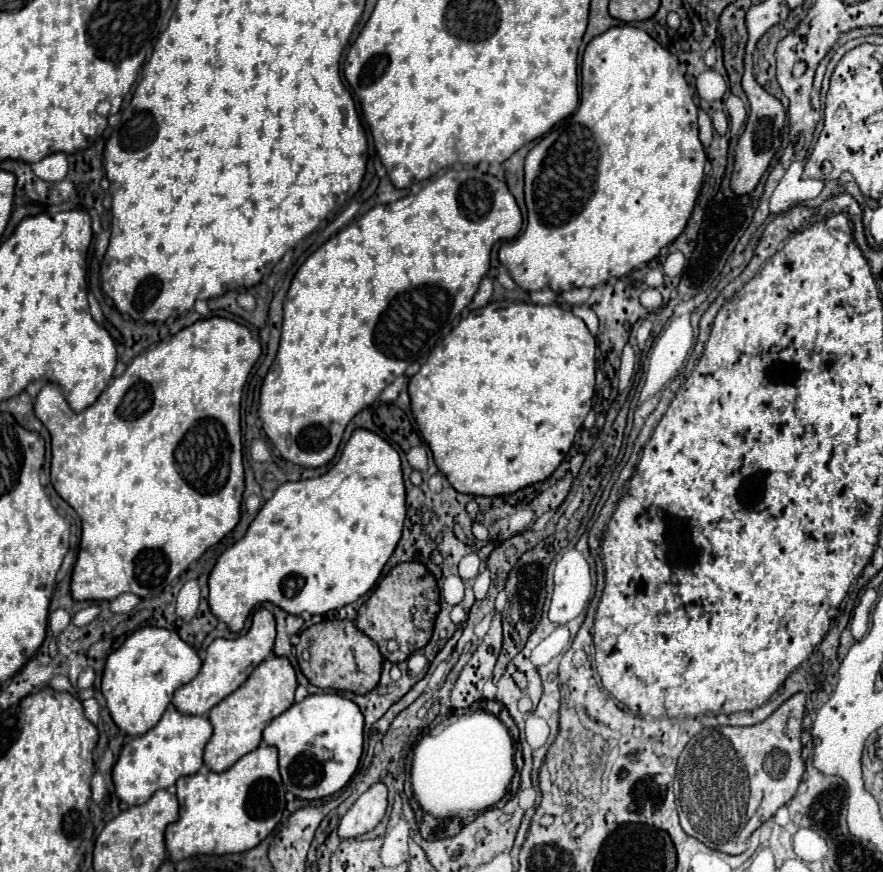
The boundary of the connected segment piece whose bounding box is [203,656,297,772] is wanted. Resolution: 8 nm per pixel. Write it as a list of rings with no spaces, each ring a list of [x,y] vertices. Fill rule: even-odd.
[[[269,656],[251,672],[251,676],[225,700],[221,700],[209,712],[209,722],[213,726],[213,734],[203,750],[205,766],[213,772],[223,772],[243,756],[243,752],[251,752],[261,742],[263,728],[279,714],[291,708],[293,694],[297,688],[297,678],[291,662],[283,656]]]

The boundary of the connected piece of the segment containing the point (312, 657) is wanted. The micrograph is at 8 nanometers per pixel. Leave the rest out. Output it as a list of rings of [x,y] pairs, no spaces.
[[[333,618],[313,624],[311,628],[301,632],[299,644],[295,648],[301,672],[307,676],[311,684],[319,688],[367,694],[379,682],[381,664],[383,664],[379,646],[367,634],[363,634],[351,620]]]

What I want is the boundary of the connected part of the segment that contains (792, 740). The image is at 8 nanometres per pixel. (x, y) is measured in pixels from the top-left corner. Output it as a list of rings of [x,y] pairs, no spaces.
[[[797,692],[759,724],[717,726],[695,734],[677,762],[675,798],[681,828],[713,850],[743,854],[749,836],[797,792],[805,772],[801,758],[803,714],[805,694]]]

